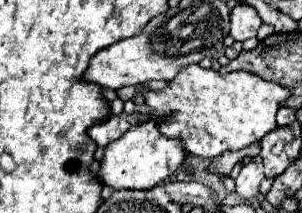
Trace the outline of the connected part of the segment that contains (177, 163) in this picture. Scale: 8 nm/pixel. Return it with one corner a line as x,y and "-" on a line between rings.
150,119
146,123
140,123
132,127
120,141
110,143
104,149
104,157
100,161
98,169
98,181
106,187
112,187
114,191
120,189
152,189
154,185
168,179
174,171
182,167
182,161
186,157
184,147
176,139
166,139
156,123

